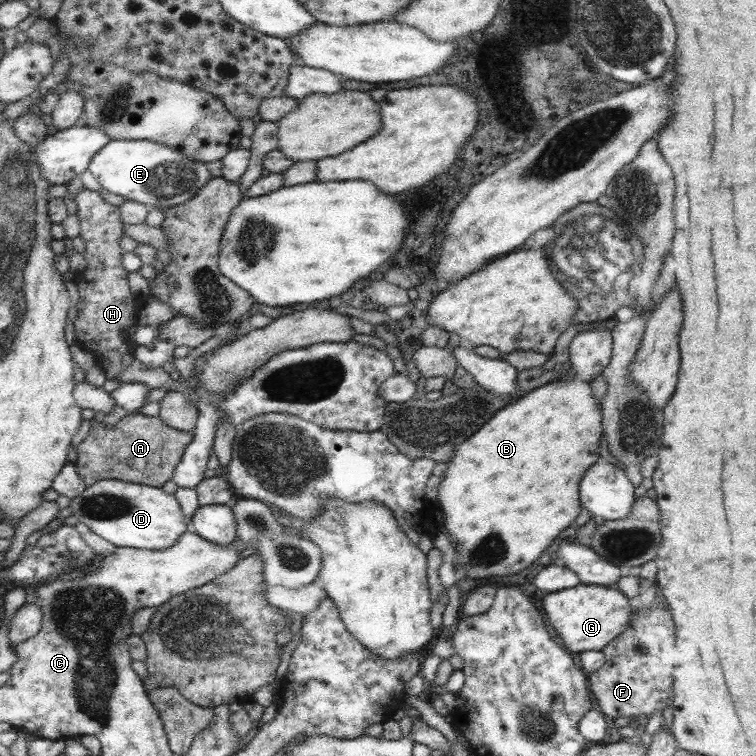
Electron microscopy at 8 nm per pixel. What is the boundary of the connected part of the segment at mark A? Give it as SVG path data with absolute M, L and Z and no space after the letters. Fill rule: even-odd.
M142 411L127 413L111 427L91 419L89 433L75 448L77 458L73 465L86 487L103 479L117 479L161 488L172 478L194 434L192 430L171 428L158 416L148 416Z

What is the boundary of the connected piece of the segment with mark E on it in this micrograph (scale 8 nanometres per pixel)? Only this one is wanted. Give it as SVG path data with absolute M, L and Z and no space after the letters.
M113 140L97 154L87 170L94 176L101 186L111 194L123 196L125 201L133 201L145 205L148 209L155 206L169 206L188 202L197 195L197 191L209 182L205 178L205 163L191 160L184 156L179 149L169 148L168 145L148 140Z

